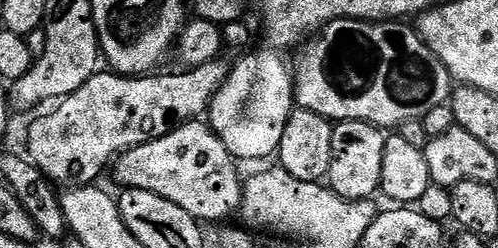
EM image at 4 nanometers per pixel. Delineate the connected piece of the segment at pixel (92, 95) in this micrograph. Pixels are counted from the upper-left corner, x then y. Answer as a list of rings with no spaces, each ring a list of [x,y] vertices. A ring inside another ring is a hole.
[[[226,55],[209,63],[188,68],[187,73],[175,75],[118,74],[114,71],[97,71],[85,84],[64,98],[55,111],[37,118],[27,133],[28,158],[38,166],[44,178],[56,186],[68,189],[92,185],[97,177],[112,164],[115,157],[153,139],[163,138],[177,126],[202,118],[209,110],[212,99],[220,87],[232,78],[233,65]]]

